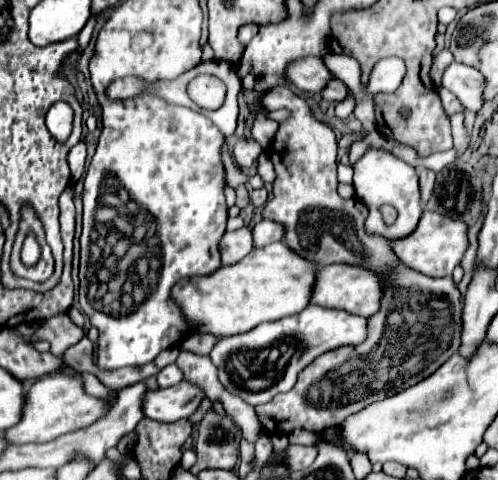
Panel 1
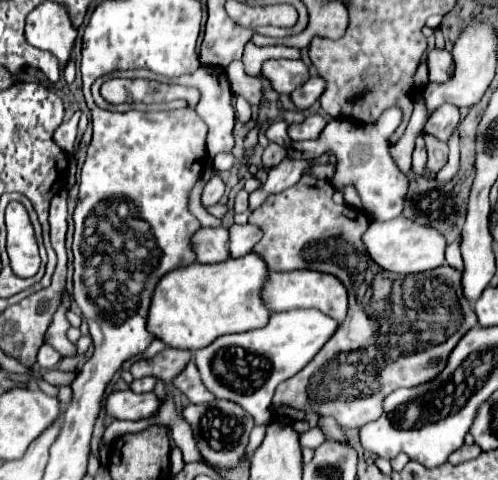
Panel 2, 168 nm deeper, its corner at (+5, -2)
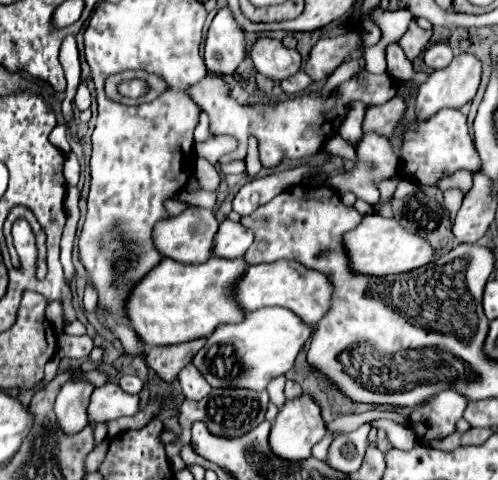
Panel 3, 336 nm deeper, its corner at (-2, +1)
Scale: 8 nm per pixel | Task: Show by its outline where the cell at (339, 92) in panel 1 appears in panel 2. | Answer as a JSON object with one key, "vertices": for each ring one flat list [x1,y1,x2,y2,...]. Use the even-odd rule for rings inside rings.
{"vertices":[[311,76,301,88,293,90,289,96,291,96,293,104,295,104,299,110,305,110,305,108,309,108,315,100,319,100,319,96,323,94,323,90,325,90,323,78]]}

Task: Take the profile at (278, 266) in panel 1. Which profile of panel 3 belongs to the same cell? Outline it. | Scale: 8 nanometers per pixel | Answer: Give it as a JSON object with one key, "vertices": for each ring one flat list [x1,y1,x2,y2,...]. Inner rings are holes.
{"vertices":[[212,257,200,265,186,265,166,259,156,265,128,299,128,319,138,337,148,345,176,345,210,337,218,325,242,323,246,311,236,301,236,285,242,281,248,263,244,259]]}

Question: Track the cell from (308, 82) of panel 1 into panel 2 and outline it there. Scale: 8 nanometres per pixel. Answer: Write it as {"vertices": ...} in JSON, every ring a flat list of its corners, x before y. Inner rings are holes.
{"vertices":[[267,60,261,68,263,74,279,94,291,94,309,78,307,66,301,60]]}

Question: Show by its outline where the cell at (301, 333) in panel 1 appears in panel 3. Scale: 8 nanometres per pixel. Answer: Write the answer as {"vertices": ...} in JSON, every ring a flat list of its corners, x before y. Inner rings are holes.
{"vertices":[[284,307,252,311,240,325,220,325,220,329,208,337,206,345,192,363,206,377,206,381,210,381,212,387,242,387,264,391,274,377,286,375,292,369,296,355,304,349,314,331,314,325,304,323,300,317,296,317,296,313]]}

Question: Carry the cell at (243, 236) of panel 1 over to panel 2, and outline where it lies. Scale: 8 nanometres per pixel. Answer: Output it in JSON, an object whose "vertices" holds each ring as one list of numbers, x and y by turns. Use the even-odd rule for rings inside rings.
{"vertices":[[199,228,193,234,193,252,197,252,197,262,215,264,229,258,229,230,219,228]]}

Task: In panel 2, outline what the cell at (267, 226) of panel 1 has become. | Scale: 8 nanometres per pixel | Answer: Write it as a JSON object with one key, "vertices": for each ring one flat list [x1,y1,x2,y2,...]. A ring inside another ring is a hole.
{"vertices":[[233,224,229,228,229,256,241,258,253,250,253,246,261,240,261,230,257,226]]}

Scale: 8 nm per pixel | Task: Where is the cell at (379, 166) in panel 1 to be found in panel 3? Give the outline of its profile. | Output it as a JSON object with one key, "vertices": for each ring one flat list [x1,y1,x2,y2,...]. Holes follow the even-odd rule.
{"vertices":[[364,133,362,139,356,143,356,165,350,169,350,171,342,171,338,175,334,175,330,179,330,187,336,191,336,193,354,193,358,199,364,199,368,201,370,205,376,205,376,201,380,199,380,191,378,191,378,183,380,181,386,181,390,177,394,177,400,169,400,159,398,155,394,153,392,149,392,143,388,137,380,135,380,133]]}

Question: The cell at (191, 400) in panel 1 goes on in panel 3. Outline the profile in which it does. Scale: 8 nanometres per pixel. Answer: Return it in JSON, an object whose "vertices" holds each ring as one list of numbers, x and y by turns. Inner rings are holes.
{"vertices":[[106,383,92,393,92,401,88,405,88,419,94,423,104,423,128,415,136,415,140,411,140,397,122,391,114,383]]}

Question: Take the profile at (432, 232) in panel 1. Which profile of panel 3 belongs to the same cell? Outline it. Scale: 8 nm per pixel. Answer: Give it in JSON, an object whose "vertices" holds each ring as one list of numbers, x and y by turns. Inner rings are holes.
{"vertices":[[366,215,364,221,352,229,352,233,344,235,344,247,348,249,352,269,358,273,368,273,368,275,396,275,396,273,406,273,416,267,422,267,434,259,436,249,432,243,422,239,416,233,406,231,396,219,386,219,382,215]]}

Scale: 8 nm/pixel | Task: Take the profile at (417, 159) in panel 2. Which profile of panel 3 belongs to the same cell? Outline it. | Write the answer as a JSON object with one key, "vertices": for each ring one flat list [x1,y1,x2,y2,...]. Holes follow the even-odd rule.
{"vertices":[[462,53,462,55,454,57,454,61,446,69,432,71,430,77,424,81,424,85,420,85,420,91,416,97,416,119,428,121,444,107,460,109,462,105,470,103,478,91,480,77,482,77,482,61,472,53]]}

